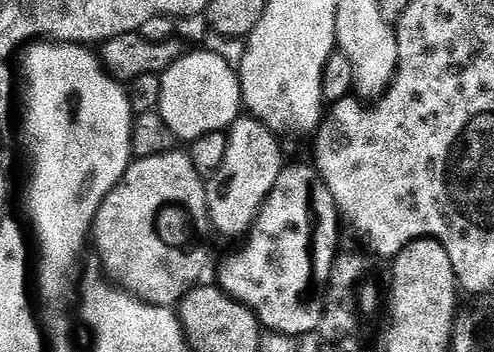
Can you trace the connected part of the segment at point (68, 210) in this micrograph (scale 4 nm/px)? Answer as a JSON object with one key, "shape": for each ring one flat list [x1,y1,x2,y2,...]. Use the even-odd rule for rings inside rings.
{"shape":[[34,41,21,52,22,75,20,71,20,83,26,86,26,104,21,104,20,119,22,115,22,135,20,131,20,143,30,150,30,184,26,187,26,215,30,218,30,227,38,238,38,267,36,263,36,291,42,294,42,299,54,311,62,311,70,302,76,299,76,280,83,270,82,250,88,247,88,240,92,235,94,218,108,193,124,177,132,162,132,125,134,124,135,108,130,108,130,99,121,82,109,74,102,65,101,58,94,55,89,46,80,43,63,43,61,41]]}

